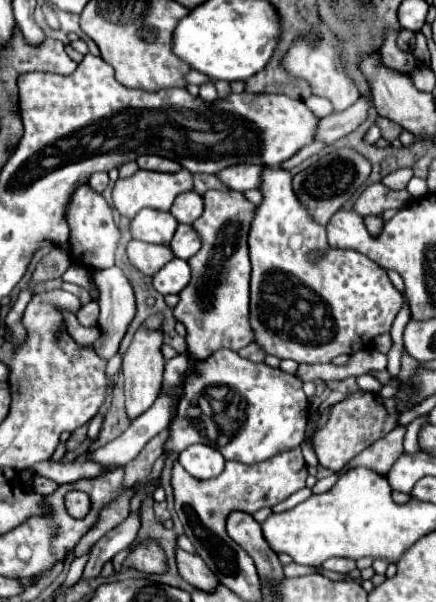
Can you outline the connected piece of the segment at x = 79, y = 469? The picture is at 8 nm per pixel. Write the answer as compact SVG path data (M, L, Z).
M42 461L42 463L36 463L34 467L30 467L28 473L48 477L48 479L56 481L58 485L62 485L62 483L72 483L72 481L84 479L84 477L96 477L96 475L100 475L100 471L104 471L104 469L106 469L106 467L96 465L96 463L92 463L92 461L86 461L86 463L82 463L82 465Z

